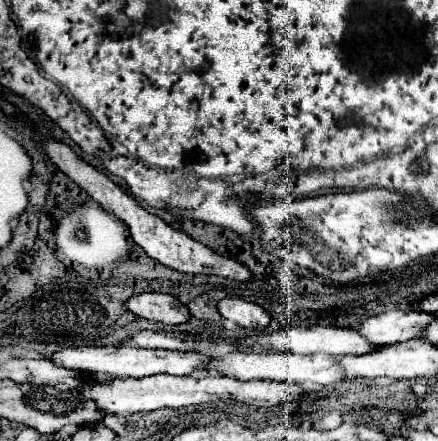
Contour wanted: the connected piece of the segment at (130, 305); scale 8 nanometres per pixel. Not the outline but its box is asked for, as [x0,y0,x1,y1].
[126,292,190,326]

